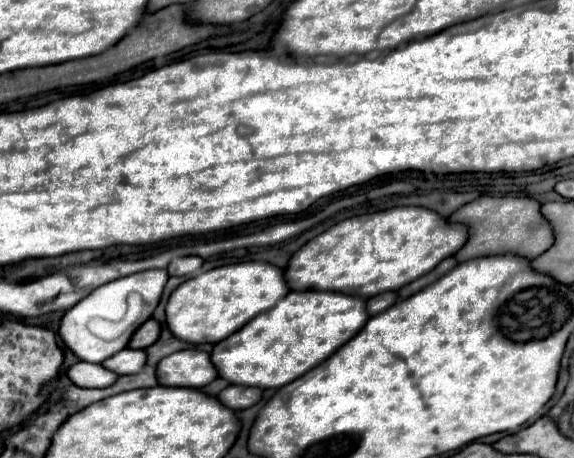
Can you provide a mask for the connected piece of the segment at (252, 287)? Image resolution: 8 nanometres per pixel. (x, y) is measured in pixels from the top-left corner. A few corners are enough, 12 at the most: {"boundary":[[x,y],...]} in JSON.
{"boundary":[[239,262],[169,296],[171,334],[217,344],[289,294],[283,270]]}

